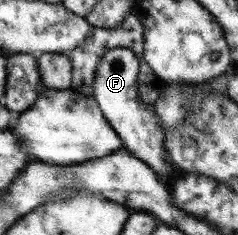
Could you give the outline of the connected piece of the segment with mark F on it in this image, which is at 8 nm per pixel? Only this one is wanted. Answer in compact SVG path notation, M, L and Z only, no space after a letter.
M113 48L103 54L94 69L94 80L92 81L92 97L99 106L103 118L115 131L121 140L123 148L132 157L143 161L149 166L161 181L167 186L174 181L165 179L171 177L173 169L171 164L163 161L163 143L165 134L161 130L161 124L153 113L152 104L143 101L137 89L137 57L129 48Z

